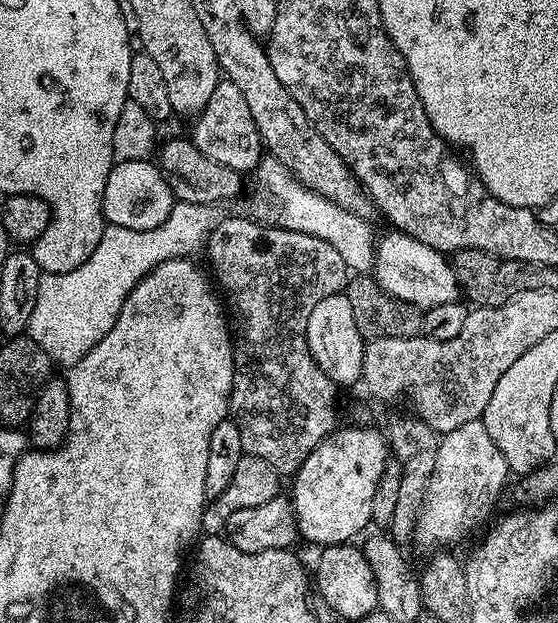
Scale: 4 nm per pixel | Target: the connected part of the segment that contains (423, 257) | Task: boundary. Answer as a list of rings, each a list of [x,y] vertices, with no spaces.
[[[389,229],[382,239],[380,236],[376,240],[371,275],[392,299],[422,309],[456,303],[463,295],[461,284],[457,282],[457,274],[453,272],[452,262],[431,245],[415,241],[415,237],[406,235],[400,229]]]

